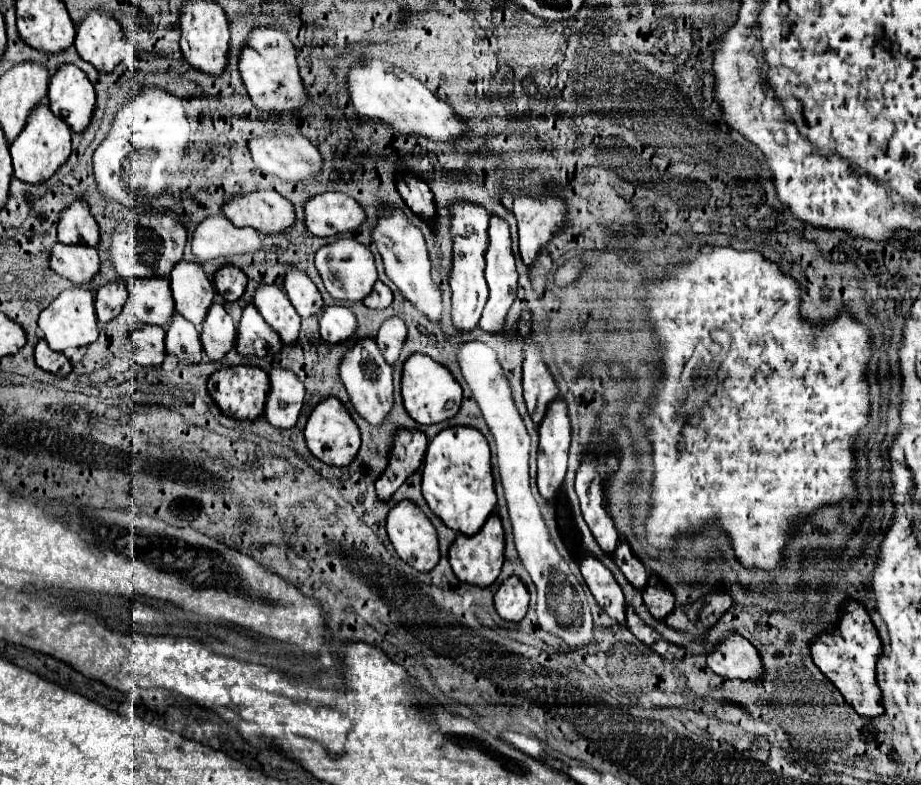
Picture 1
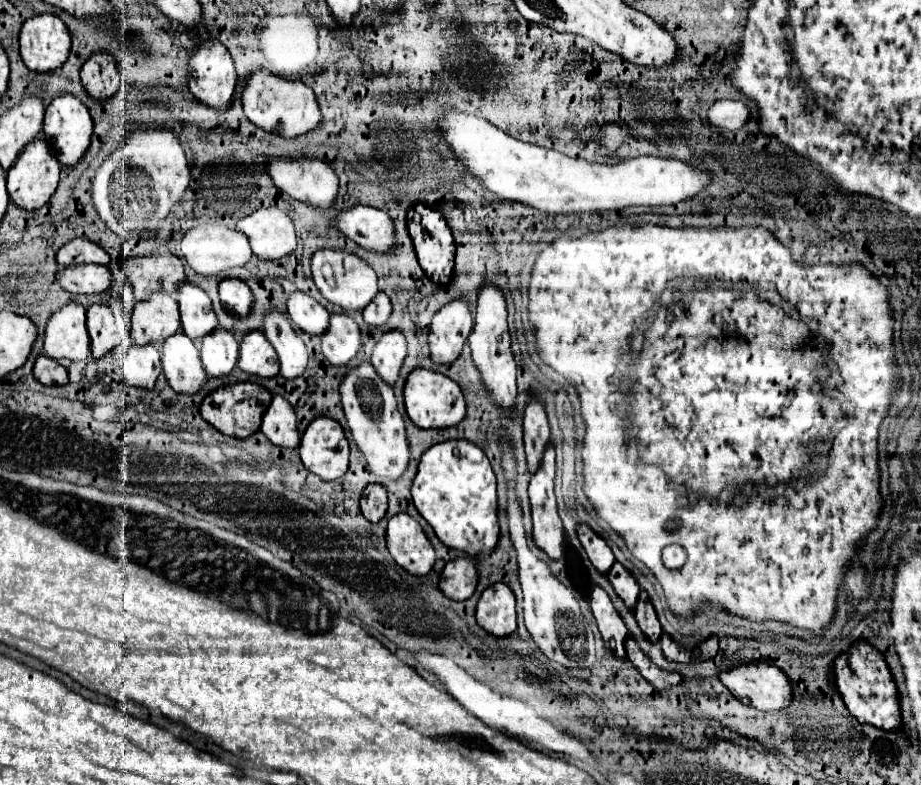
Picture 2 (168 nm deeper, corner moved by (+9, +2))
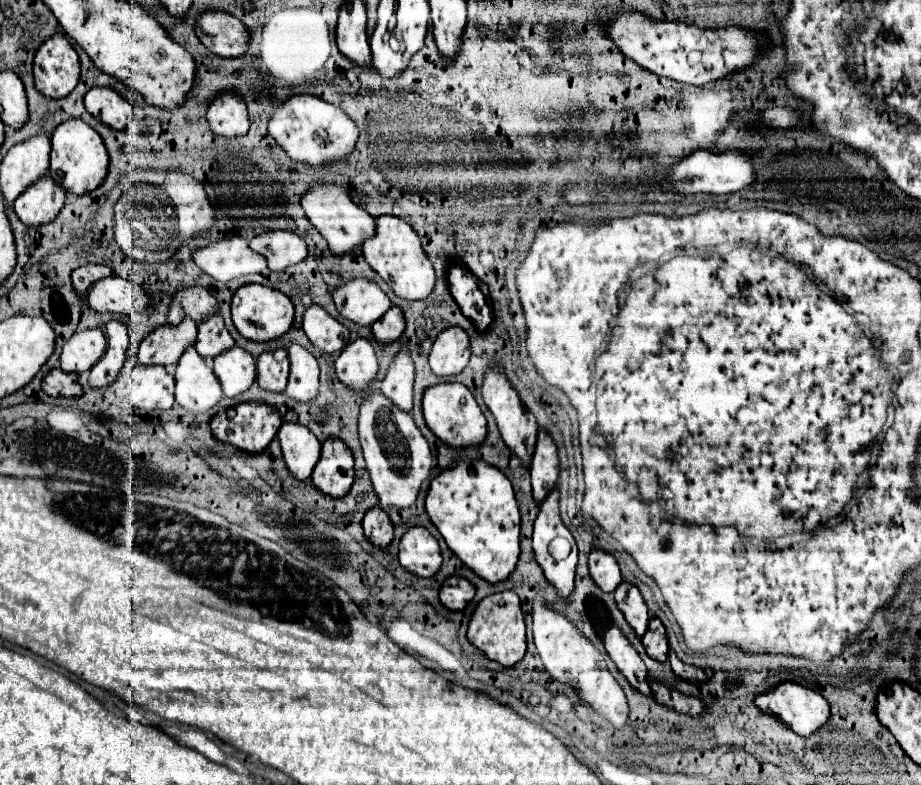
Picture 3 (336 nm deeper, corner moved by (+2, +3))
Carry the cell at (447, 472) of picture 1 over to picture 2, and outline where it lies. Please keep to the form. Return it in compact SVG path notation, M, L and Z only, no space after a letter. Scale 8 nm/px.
M447 439L431 445L421 461L413 479L411 495L417 511L433 527L437 537L467 555L491 553L497 535L497 483L487 455L481 447L467 439Z

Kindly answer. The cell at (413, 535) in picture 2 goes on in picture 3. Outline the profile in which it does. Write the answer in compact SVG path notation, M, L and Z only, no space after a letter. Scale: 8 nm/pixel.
M412 526L400 540L400 564L416 576L434 576L442 564L436 538L422 526Z

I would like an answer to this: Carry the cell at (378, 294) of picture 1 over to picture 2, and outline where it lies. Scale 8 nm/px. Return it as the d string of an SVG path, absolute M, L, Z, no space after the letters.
M379 291L375 295L375 299L363 309L363 319L369 325L377 327L377 325L383 325L389 319L389 313L391 313L391 301L383 291Z

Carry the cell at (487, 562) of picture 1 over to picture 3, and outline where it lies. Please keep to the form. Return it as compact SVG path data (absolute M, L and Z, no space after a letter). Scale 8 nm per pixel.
M450 576L442 588L440 588L440 602L444 608L458 612L468 606L468 602L474 598L474 586L460 576Z

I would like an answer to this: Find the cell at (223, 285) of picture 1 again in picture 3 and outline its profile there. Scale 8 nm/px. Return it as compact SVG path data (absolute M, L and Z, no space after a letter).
M246 284L240 286L232 298L232 320L236 330L254 342L268 342L284 336L294 324L294 304L292 300L268 286L262 284Z

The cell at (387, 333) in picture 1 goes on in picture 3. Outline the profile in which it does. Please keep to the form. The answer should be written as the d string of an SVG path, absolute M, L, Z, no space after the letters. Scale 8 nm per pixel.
M400 352L388 368L380 390L388 400L402 412L412 412L412 386L414 386L414 364L408 352Z

